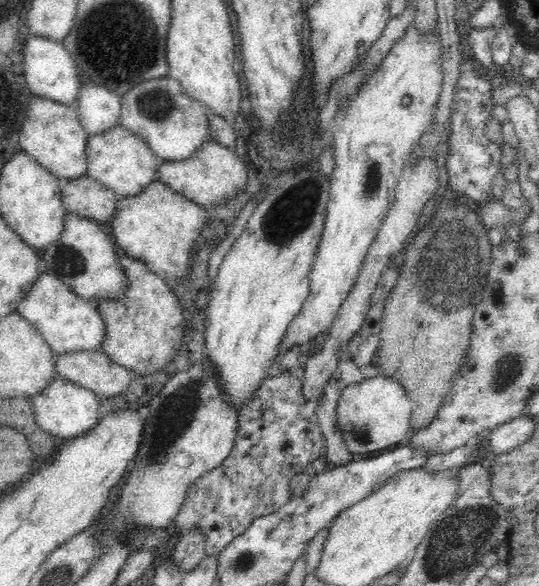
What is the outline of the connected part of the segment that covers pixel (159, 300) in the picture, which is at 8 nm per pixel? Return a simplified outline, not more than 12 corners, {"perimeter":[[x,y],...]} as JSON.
{"perimeter":[[122,253],[128,286],[101,300],[102,352],[135,376],[163,371],[187,330],[175,292]]}

